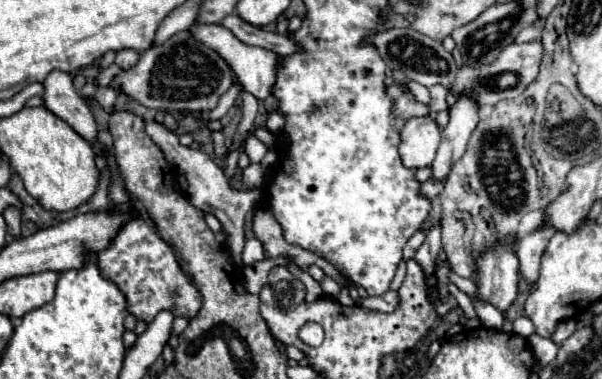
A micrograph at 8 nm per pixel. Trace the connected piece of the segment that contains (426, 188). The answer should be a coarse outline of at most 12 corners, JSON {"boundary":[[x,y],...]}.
{"boundary":[[428,179],[420,185],[422,197],[436,197],[444,189],[444,183]]}

